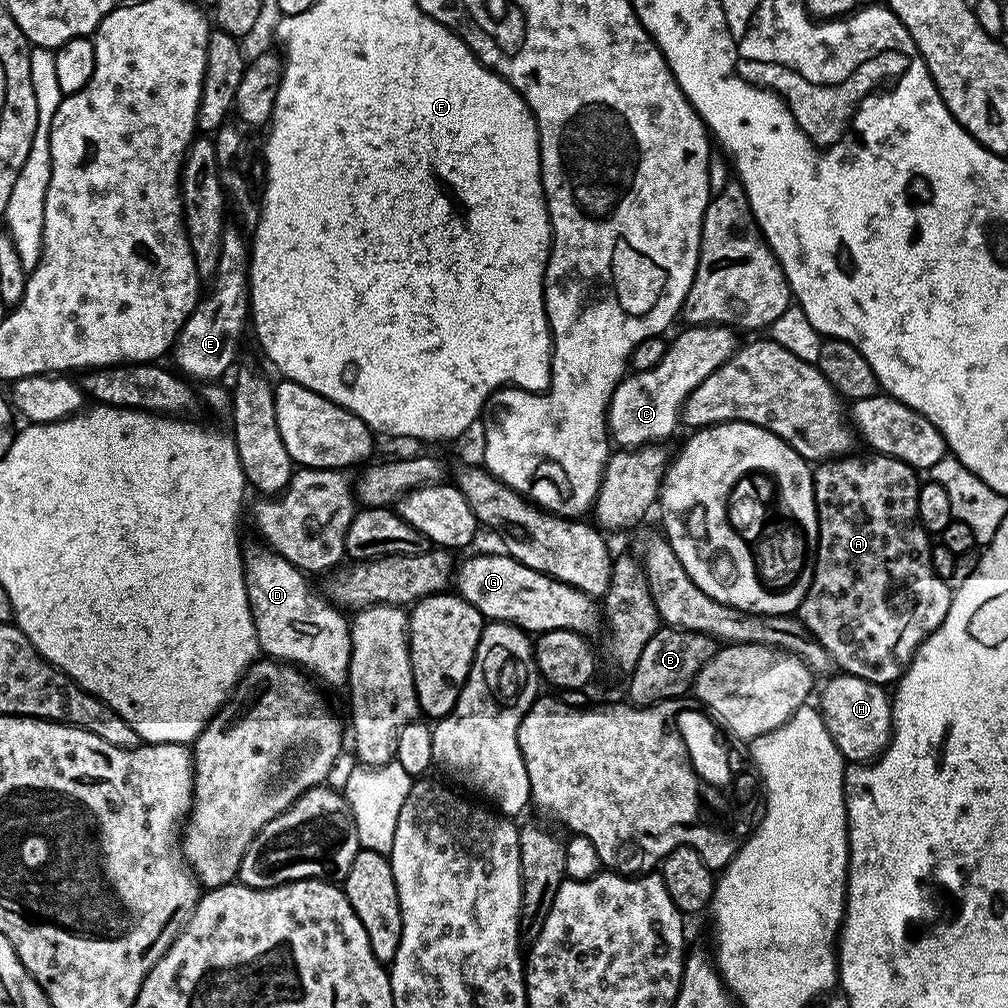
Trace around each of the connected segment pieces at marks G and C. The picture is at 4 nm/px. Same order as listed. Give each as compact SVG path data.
M507 554L472 556L461 566L459 563L454 574L454 588L463 600L469 600L481 612L485 621L511 624L529 634L550 630L574 630L592 634L602 624L602 612L593 597L563 584L553 576L530 570L530 566Z
M698 324L685 327L685 329L685 332L678 333L674 338L671 337L666 354L662 358L662 362L658 362L658 366L654 366L650 370L625 375L614 390L612 401L608 407L608 430L611 439L615 443L617 440L620 443L617 445L621 449L643 448L645 444L664 442L664 439L675 430L676 424L678 428L681 423L684 403L694 390L694 386L698 386L698 382L710 378L710 374L714 374L714 370L718 370L718 366L722 366L722 362L726 362L736 353L737 333L725 325Z

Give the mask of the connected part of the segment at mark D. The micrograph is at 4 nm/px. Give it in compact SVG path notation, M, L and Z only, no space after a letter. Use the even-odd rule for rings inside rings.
M267 546L259 547L253 552L250 550L244 552L244 577L261 653L277 662L307 670L321 685L343 685L348 679L348 663L352 653L352 629L349 617L335 604L325 599L317 589L316 593L308 585L309 577L295 568L286 558L282 558Z

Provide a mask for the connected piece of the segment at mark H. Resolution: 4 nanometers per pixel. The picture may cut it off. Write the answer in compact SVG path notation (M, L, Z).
M832 674L825 680L828 681L820 692L818 707L830 738L834 738L834 746L838 746L845 761L858 764L875 761L892 740L892 701L889 693L884 693L885 685L847 674Z

